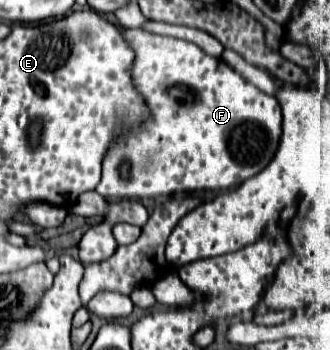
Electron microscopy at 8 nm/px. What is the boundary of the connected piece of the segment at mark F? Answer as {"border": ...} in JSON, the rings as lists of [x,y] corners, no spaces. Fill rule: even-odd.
{"border":[[[123,30],[123,36],[135,46],[135,86],[139,86],[143,98],[151,106],[151,126],[135,138],[127,138],[123,146],[115,146],[103,162],[103,178],[97,192],[103,198],[137,200],[157,198],[175,192],[195,190],[227,190],[239,186],[249,176],[259,174],[275,156],[281,140],[283,114],[275,96],[261,92],[257,86],[247,82],[221,58],[209,56],[197,44],[151,34],[147,30]],[[129,164],[129,178],[121,178],[121,168]]]}

